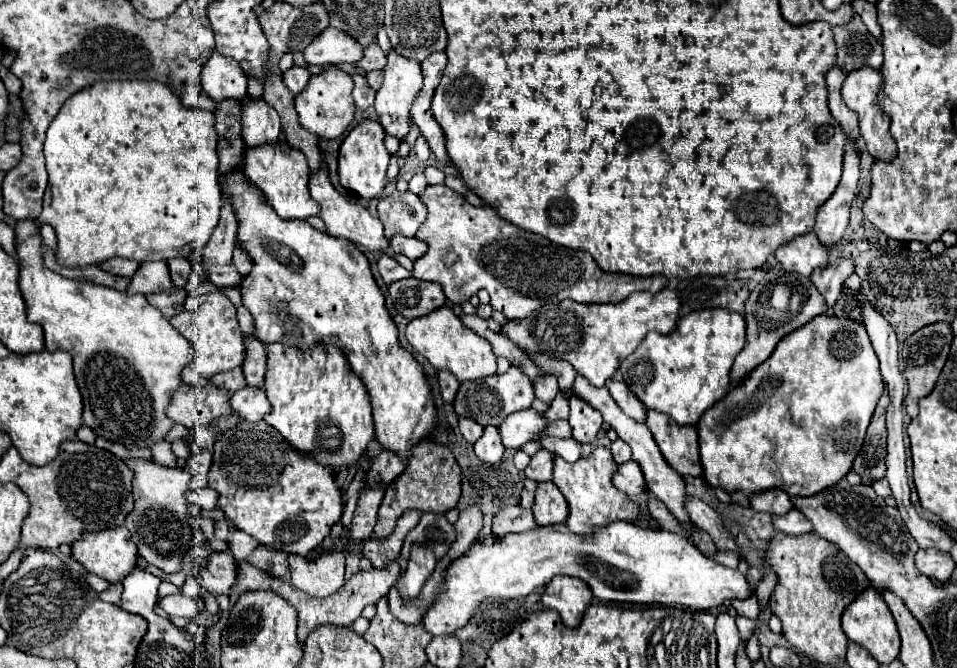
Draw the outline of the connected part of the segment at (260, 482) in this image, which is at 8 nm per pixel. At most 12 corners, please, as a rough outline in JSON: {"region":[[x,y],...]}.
{"region":[[264,420],[214,444],[228,522],[306,556],[344,512],[334,472]]}

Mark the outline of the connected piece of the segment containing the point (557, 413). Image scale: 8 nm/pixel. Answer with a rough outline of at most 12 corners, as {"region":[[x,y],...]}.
{"region":[[562,392],[552,400],[544,416],[552,420],[568,418],[568,400]]}

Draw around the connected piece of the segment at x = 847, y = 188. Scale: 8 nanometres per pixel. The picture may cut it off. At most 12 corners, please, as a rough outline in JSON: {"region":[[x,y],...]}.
{"region":[[846,144],[836,192],[818,208],[814,234],[830,250],[844,234],[860,162]]}

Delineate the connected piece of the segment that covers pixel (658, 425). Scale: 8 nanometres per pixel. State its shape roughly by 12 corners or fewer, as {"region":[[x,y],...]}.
{"region":[[648,410],[666,462],[680,476],[702,476],[696,426]]}

